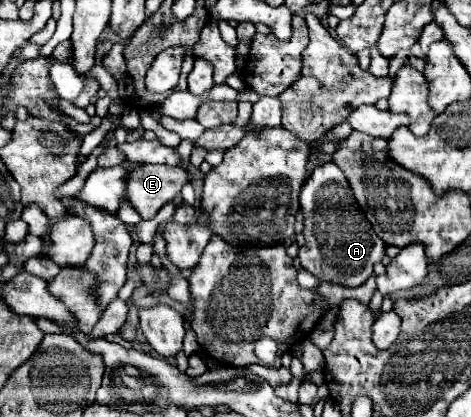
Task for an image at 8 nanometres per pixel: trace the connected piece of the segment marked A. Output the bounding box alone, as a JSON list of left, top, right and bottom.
[299,162,385,288]

